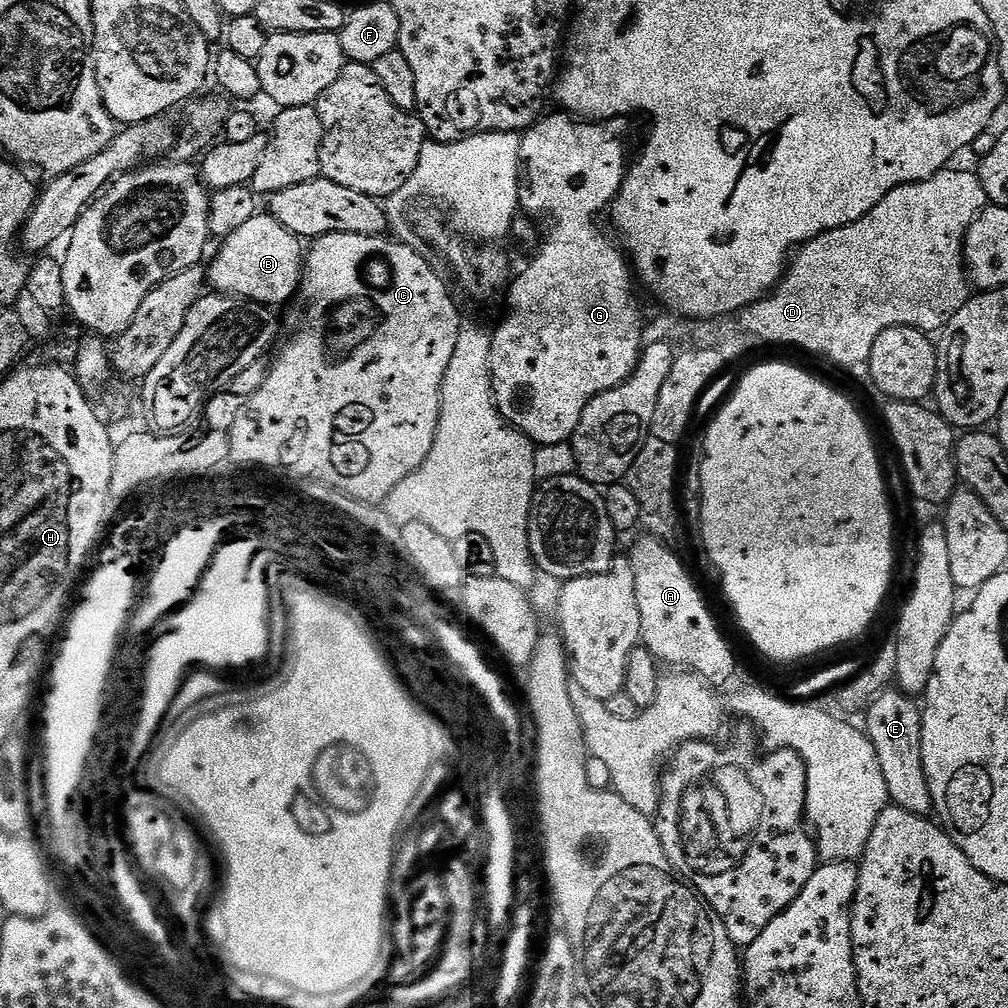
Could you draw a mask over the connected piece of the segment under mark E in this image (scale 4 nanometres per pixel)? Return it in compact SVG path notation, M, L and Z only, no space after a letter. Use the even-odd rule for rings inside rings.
M883 692L864 713L862 728L868 733L868 740L874 746L874 754L878 754L878 766L882 766L882 778L886 778L889 801L897 808L910 810L910 814L931 817L934 812L932 795L922 762L921 705L905 692Z

